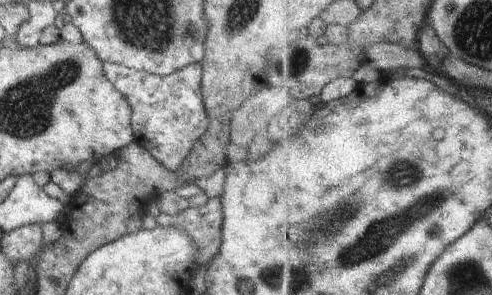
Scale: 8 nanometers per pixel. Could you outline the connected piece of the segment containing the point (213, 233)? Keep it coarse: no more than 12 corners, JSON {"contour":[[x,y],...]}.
{"contour":[[208,198],[178,214],[161,212],[159,226],[193,236],[193,261],[204,268],[222,242],[222,205]]}

